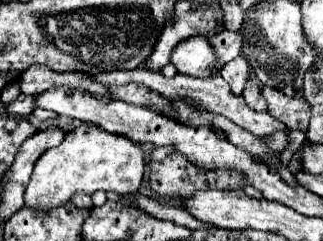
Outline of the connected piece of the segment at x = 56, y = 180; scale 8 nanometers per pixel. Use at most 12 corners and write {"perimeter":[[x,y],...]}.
{"perimeter":[[81,123],[45,151],[25,191],[31,209],[73,193],[137,193],[139,143]]}

